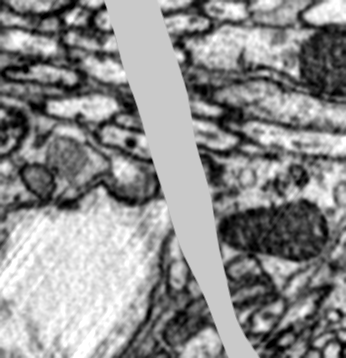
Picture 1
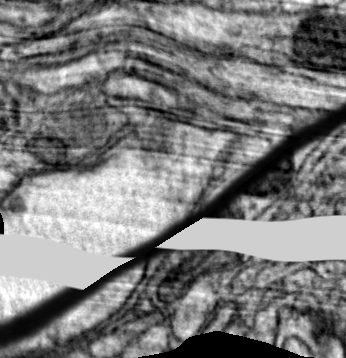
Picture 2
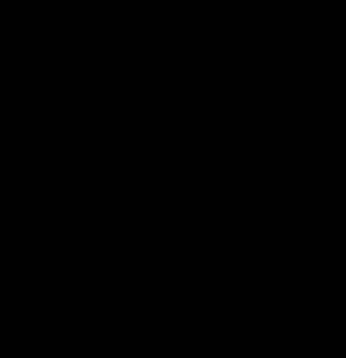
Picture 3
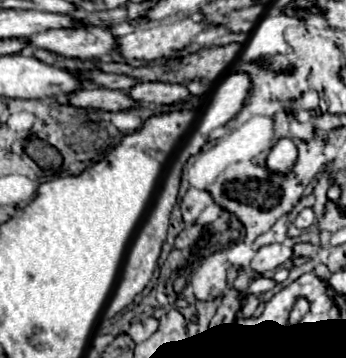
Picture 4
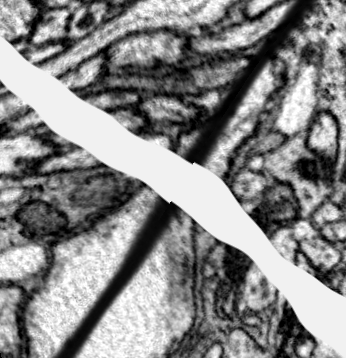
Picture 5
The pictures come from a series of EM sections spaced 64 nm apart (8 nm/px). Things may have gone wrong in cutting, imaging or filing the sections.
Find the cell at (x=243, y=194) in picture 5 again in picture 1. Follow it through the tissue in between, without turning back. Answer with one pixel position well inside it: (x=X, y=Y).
(x=179, y=272)

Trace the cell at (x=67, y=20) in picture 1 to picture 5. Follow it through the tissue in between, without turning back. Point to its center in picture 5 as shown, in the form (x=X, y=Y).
(x=51, y=26)

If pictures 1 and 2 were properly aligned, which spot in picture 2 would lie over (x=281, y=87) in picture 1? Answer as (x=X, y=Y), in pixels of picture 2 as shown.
(x=269, y=70)

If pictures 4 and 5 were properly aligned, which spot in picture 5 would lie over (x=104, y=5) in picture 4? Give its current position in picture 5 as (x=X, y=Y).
(x=103, y=18)

